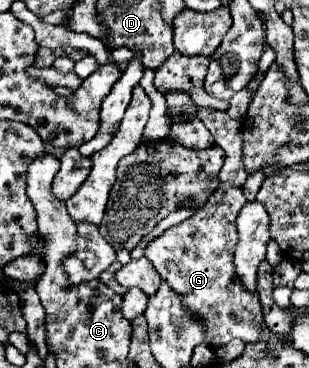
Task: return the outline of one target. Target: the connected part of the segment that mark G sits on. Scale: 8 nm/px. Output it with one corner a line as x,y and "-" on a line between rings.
221,182
203,208
195,210
183,224
167,228
145,248
145,258
155,266
159,276
169,282
169,288
181,296
185,310
205,322
207,344
215,350
233,338
251,342
261,336
263,318
259,298
239,284
233,268
233,252
237,244
235,220
245,202
241,186

